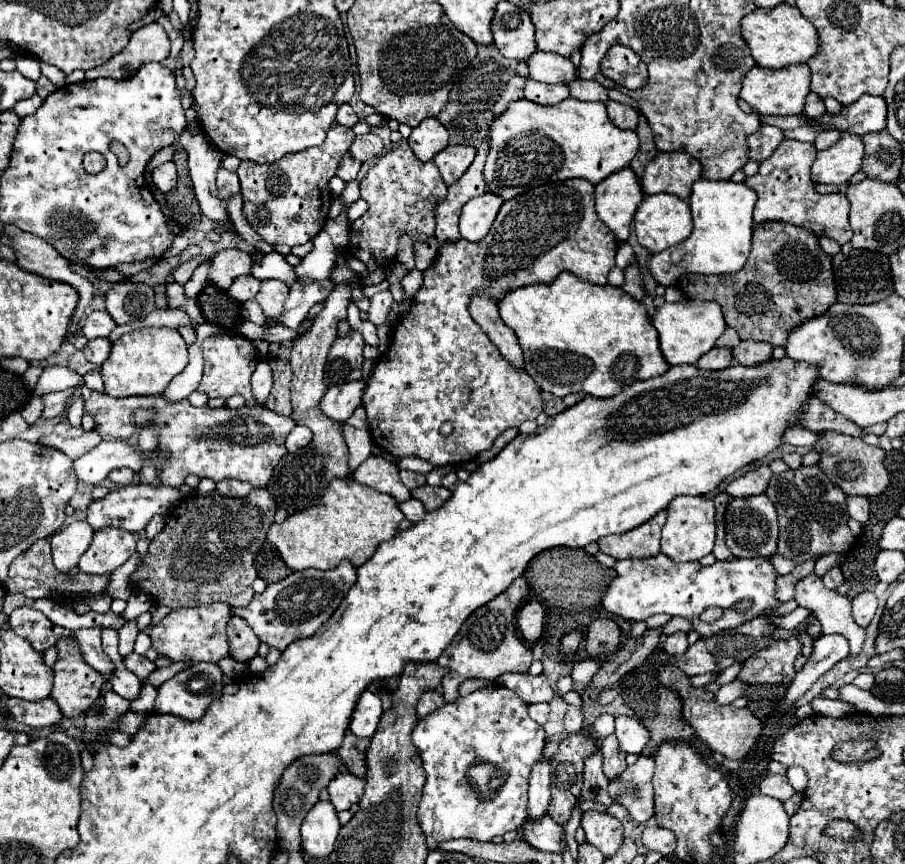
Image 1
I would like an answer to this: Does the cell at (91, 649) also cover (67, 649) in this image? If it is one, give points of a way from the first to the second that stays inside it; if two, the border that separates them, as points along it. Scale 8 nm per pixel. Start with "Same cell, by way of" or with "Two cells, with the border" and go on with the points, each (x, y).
Two cells, with the border (72, 633), (77, 644), (80, 644), (80, 651), (84, 656), (84, 661), (96, 669), (102, 675), (105, 682)

